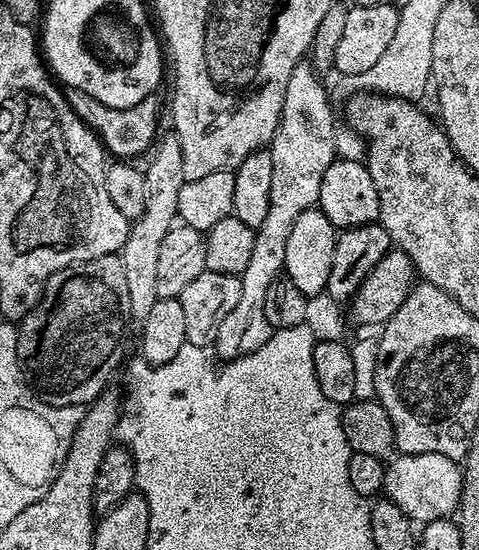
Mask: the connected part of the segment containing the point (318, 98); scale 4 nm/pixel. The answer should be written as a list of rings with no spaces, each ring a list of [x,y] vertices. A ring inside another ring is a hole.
[[[309,62],[297,64],[295,70],[291,70],[291,76],[287,78],[279,126],[273,135],[272,144],[267,148],[271,154],[271,206],[267,209],[263,226],[255,229],[255,246],[251,250],[250,260],[247,261],[247,270],[243,270],[240,275],[242,290],[239,302],[232,307],[231,314],[227,314],[223,322],[219,322],[217,336],[212,342],[216,355],[222,361],[238,360],[241,356],[259,350],[259,346],[263,346],[273,335],[275,330],[269,325],[263,314],[263,301],[267,299],[267,286],[271,286],[271,282],[278,280],[284,273],[287,237],[291,234],[291,226],[295,226],[295,218],[299,218],[303,210],[317,204],[319,186],[323,186],[323,174],[327,174],[327,166],[331,166],[337,156],[336,136],[339,132],[336,127],[333,128],[333,108],[329,105],[329,96],[325,93],[320,79],[322,80],[322,77]]]

